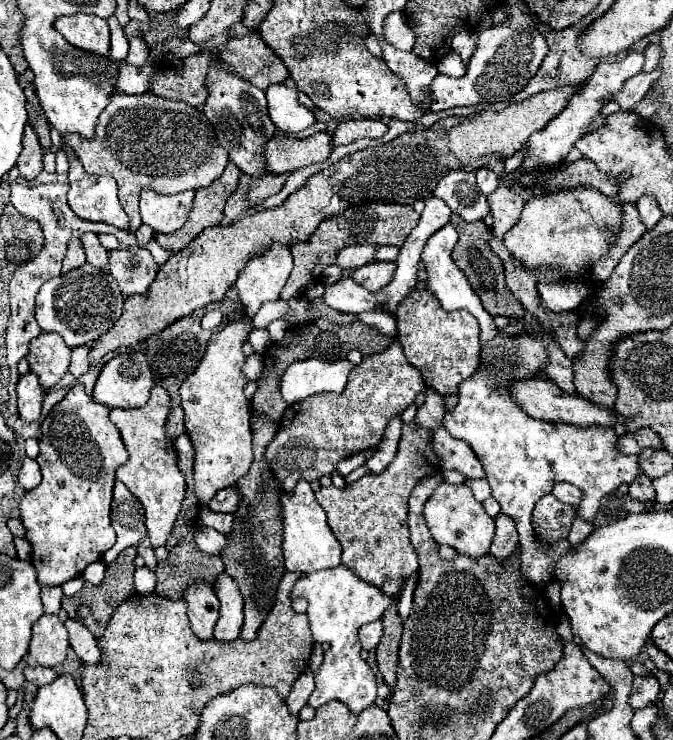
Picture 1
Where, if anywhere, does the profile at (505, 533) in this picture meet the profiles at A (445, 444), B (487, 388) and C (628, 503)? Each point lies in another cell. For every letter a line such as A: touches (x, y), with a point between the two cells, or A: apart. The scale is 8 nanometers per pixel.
A: apart
B: touches (515, 525)
C: apart

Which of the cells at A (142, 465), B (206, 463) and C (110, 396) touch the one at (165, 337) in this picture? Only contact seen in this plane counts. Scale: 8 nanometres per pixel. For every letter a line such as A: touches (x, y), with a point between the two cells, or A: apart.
A: touches (169, 411)
B: touches (192, 372)
C: touches (149, 367)

